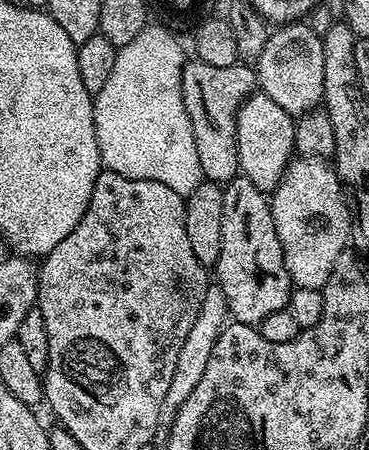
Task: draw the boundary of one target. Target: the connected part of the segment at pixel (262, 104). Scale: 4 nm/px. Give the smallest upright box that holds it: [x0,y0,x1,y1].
[236,92,296,192]

